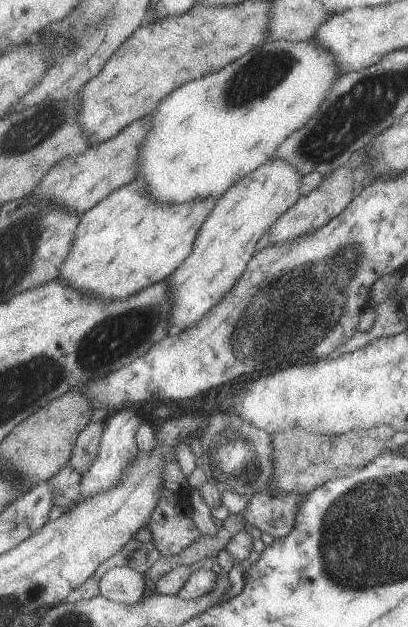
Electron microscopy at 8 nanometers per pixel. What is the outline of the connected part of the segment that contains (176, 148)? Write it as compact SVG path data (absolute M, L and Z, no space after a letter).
M311 39L305 41L290 42L287 40L266 41L261 45L255 46L237 58L234 62L223 66L215 73L198 77L193 81L183 84L174 89L166 98L163 98L158 106L146 117L151 122L151 129L147 132L145 141L139 150L139 165L137 178L143 178L147 184L147 191L157 201L163 203L185 203L194 199L214 197L217 199L231 184L234 184L239 178L250 174L257 166L266 162L275 154L275 150L280 143L295 130L302 128L303 124L318 110L326 95L330 92L333 82L340 76L337 69L337 62L333 54L323 46L315 43Z

